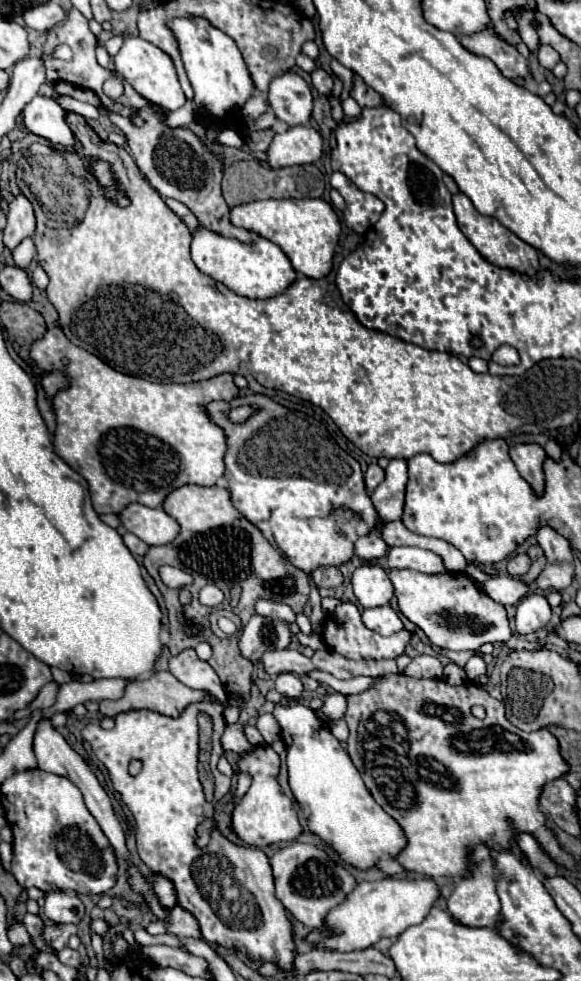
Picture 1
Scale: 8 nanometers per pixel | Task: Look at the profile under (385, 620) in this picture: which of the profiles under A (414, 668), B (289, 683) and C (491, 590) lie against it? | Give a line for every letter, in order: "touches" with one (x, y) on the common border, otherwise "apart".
A: apart
B: apart
C: apart

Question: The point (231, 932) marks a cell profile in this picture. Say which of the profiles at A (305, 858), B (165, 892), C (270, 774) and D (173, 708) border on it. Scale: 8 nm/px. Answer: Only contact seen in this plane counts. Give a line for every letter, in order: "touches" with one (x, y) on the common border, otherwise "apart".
A: touches (274, 887)
B: touches (172, 885)
C: touches (254, 845)
D: touches (158, 712)

